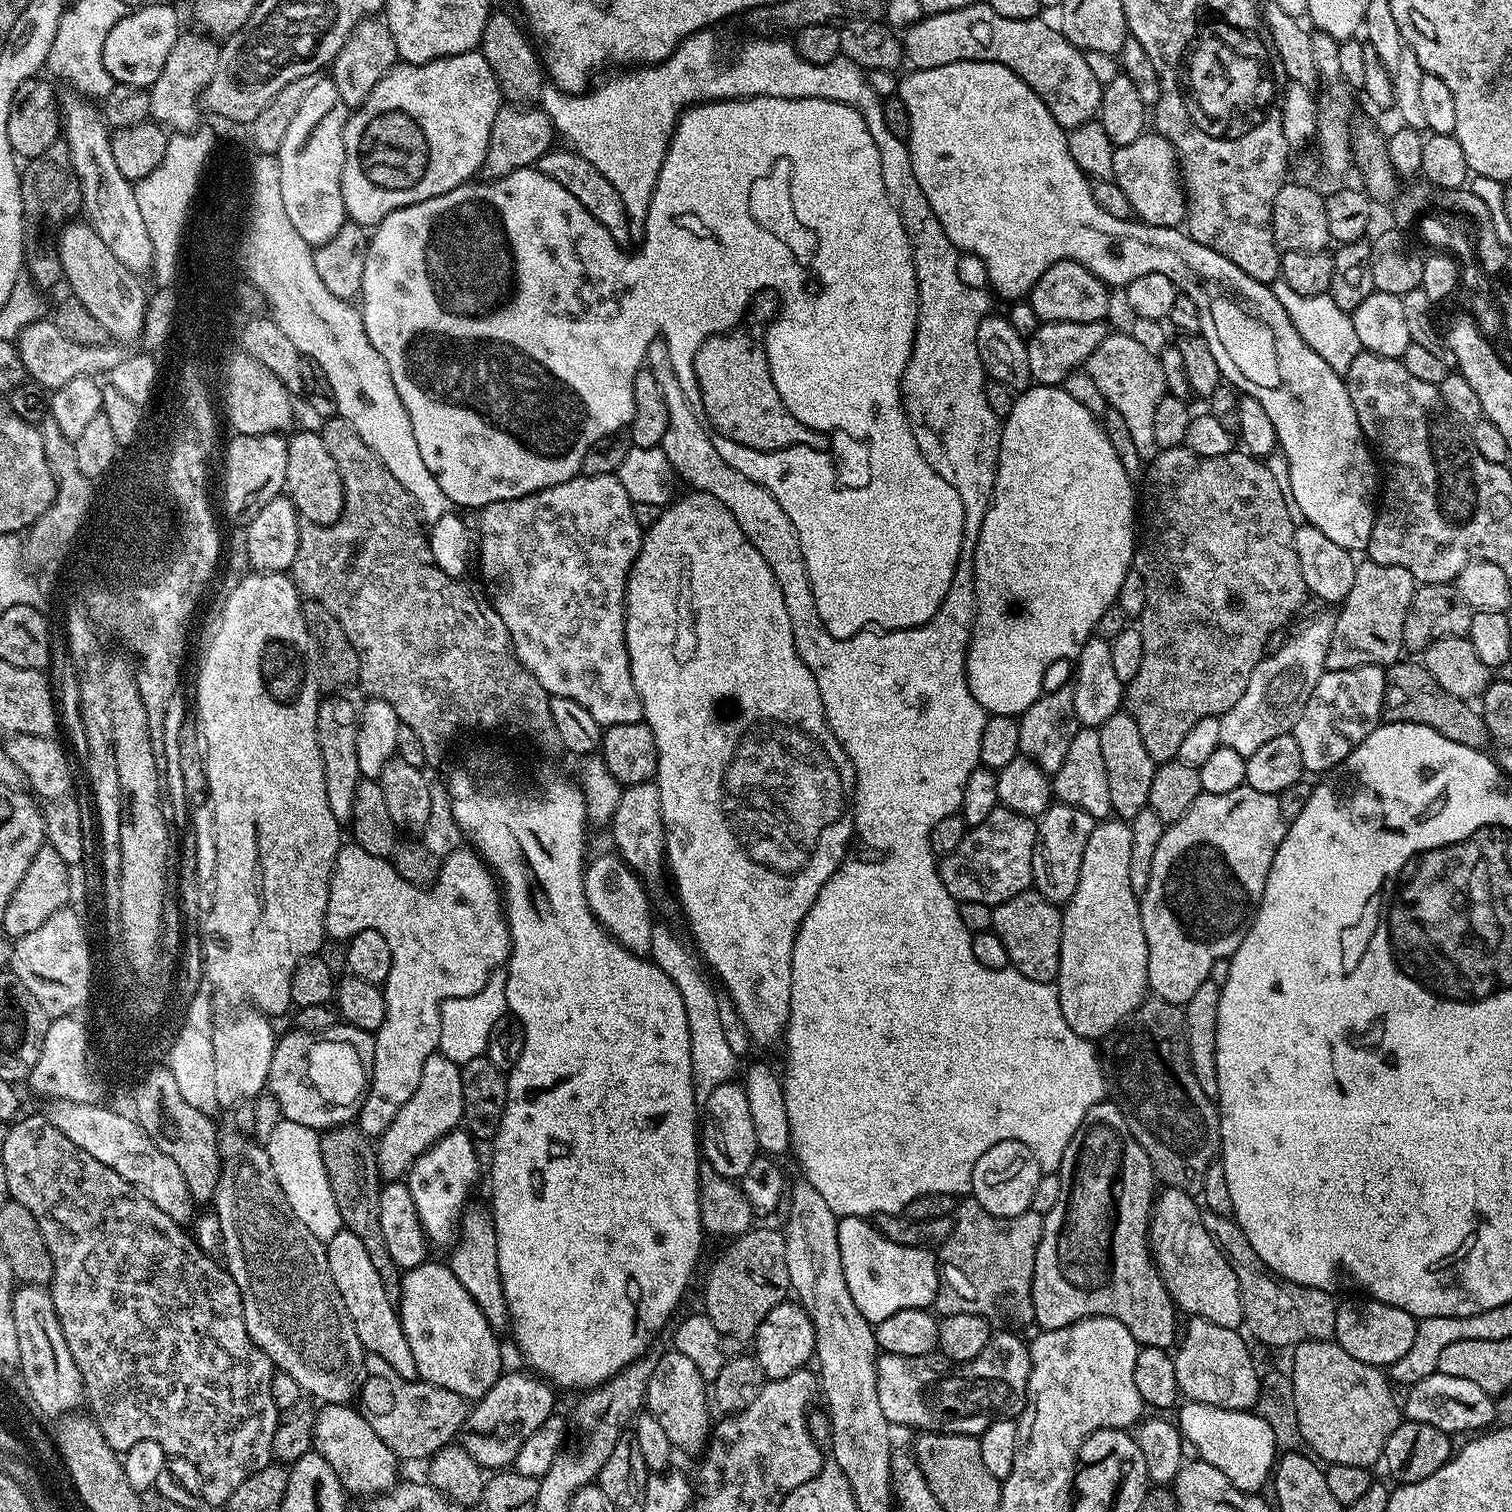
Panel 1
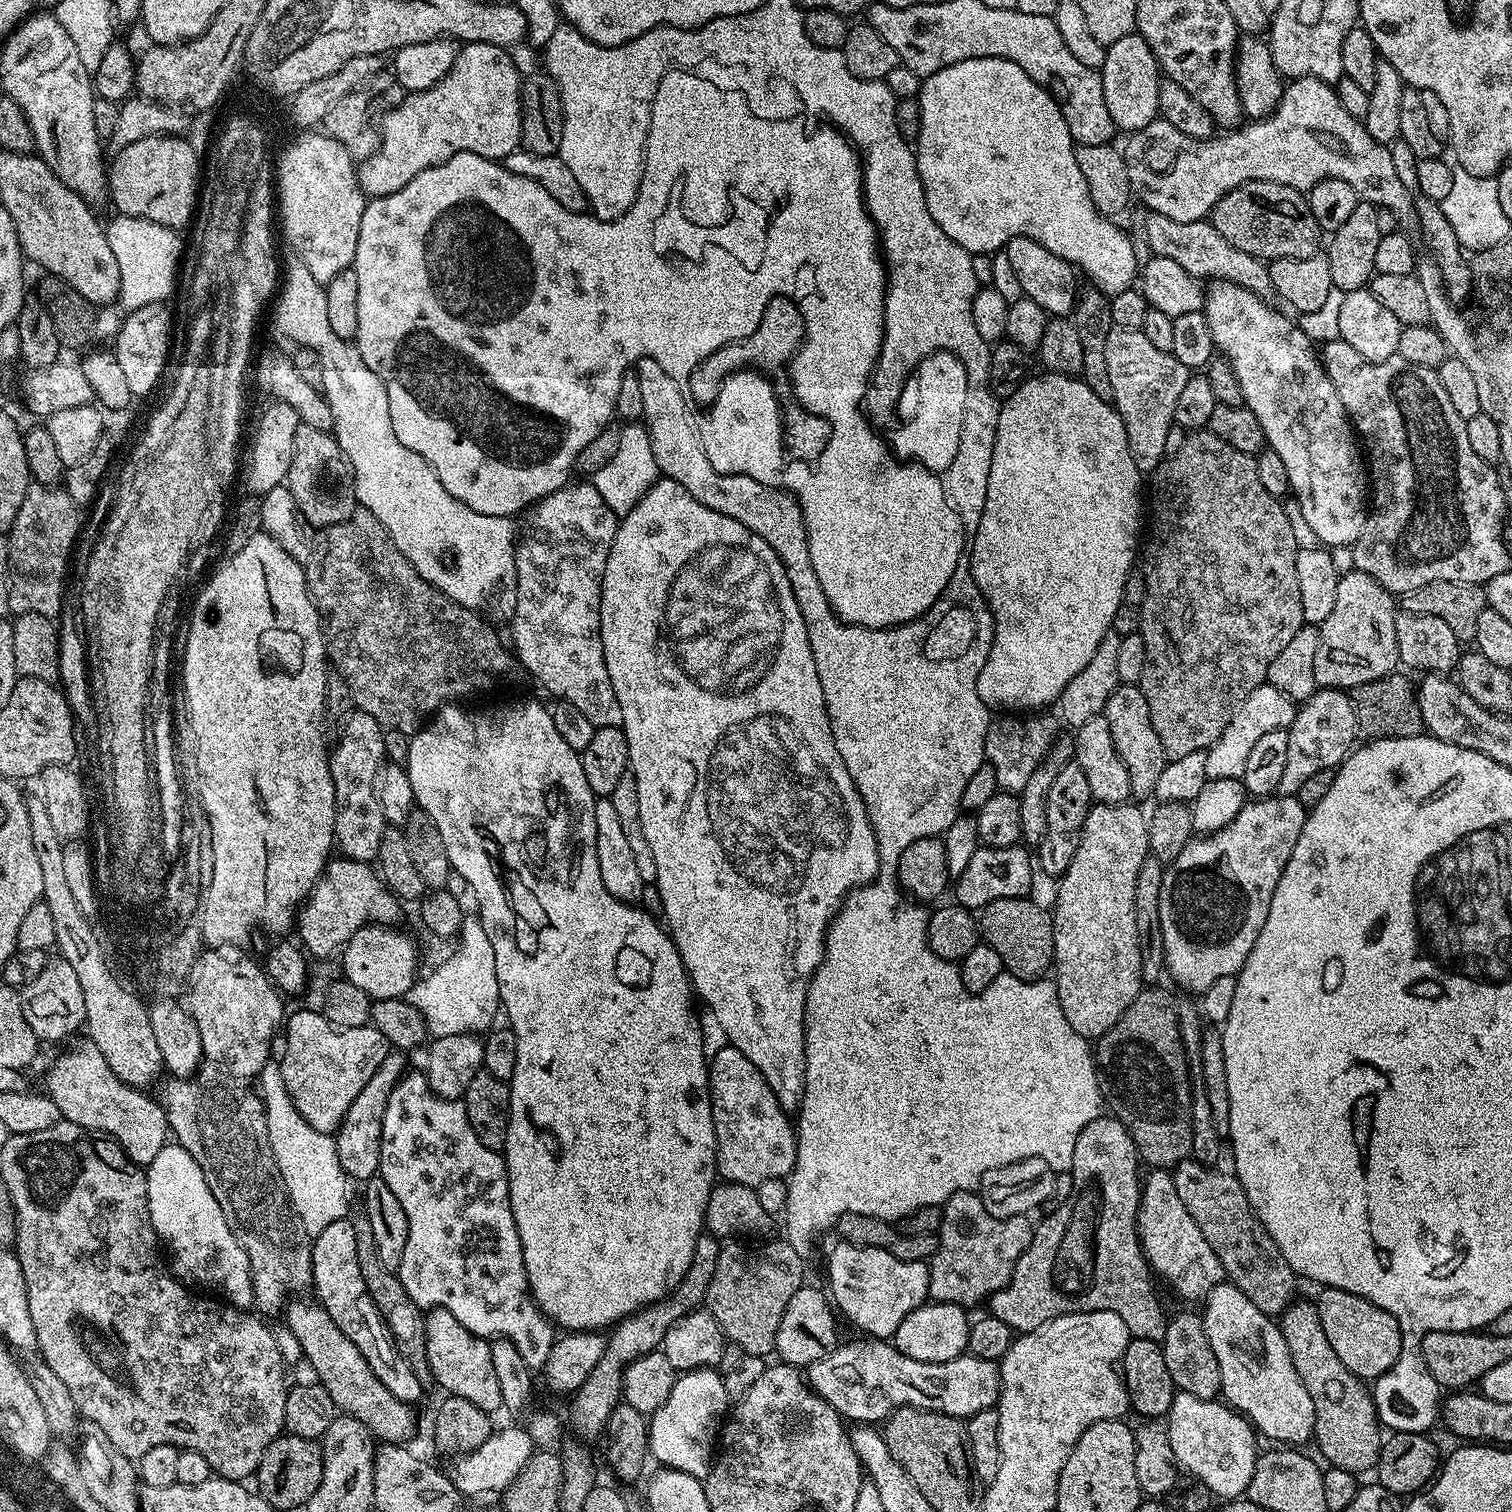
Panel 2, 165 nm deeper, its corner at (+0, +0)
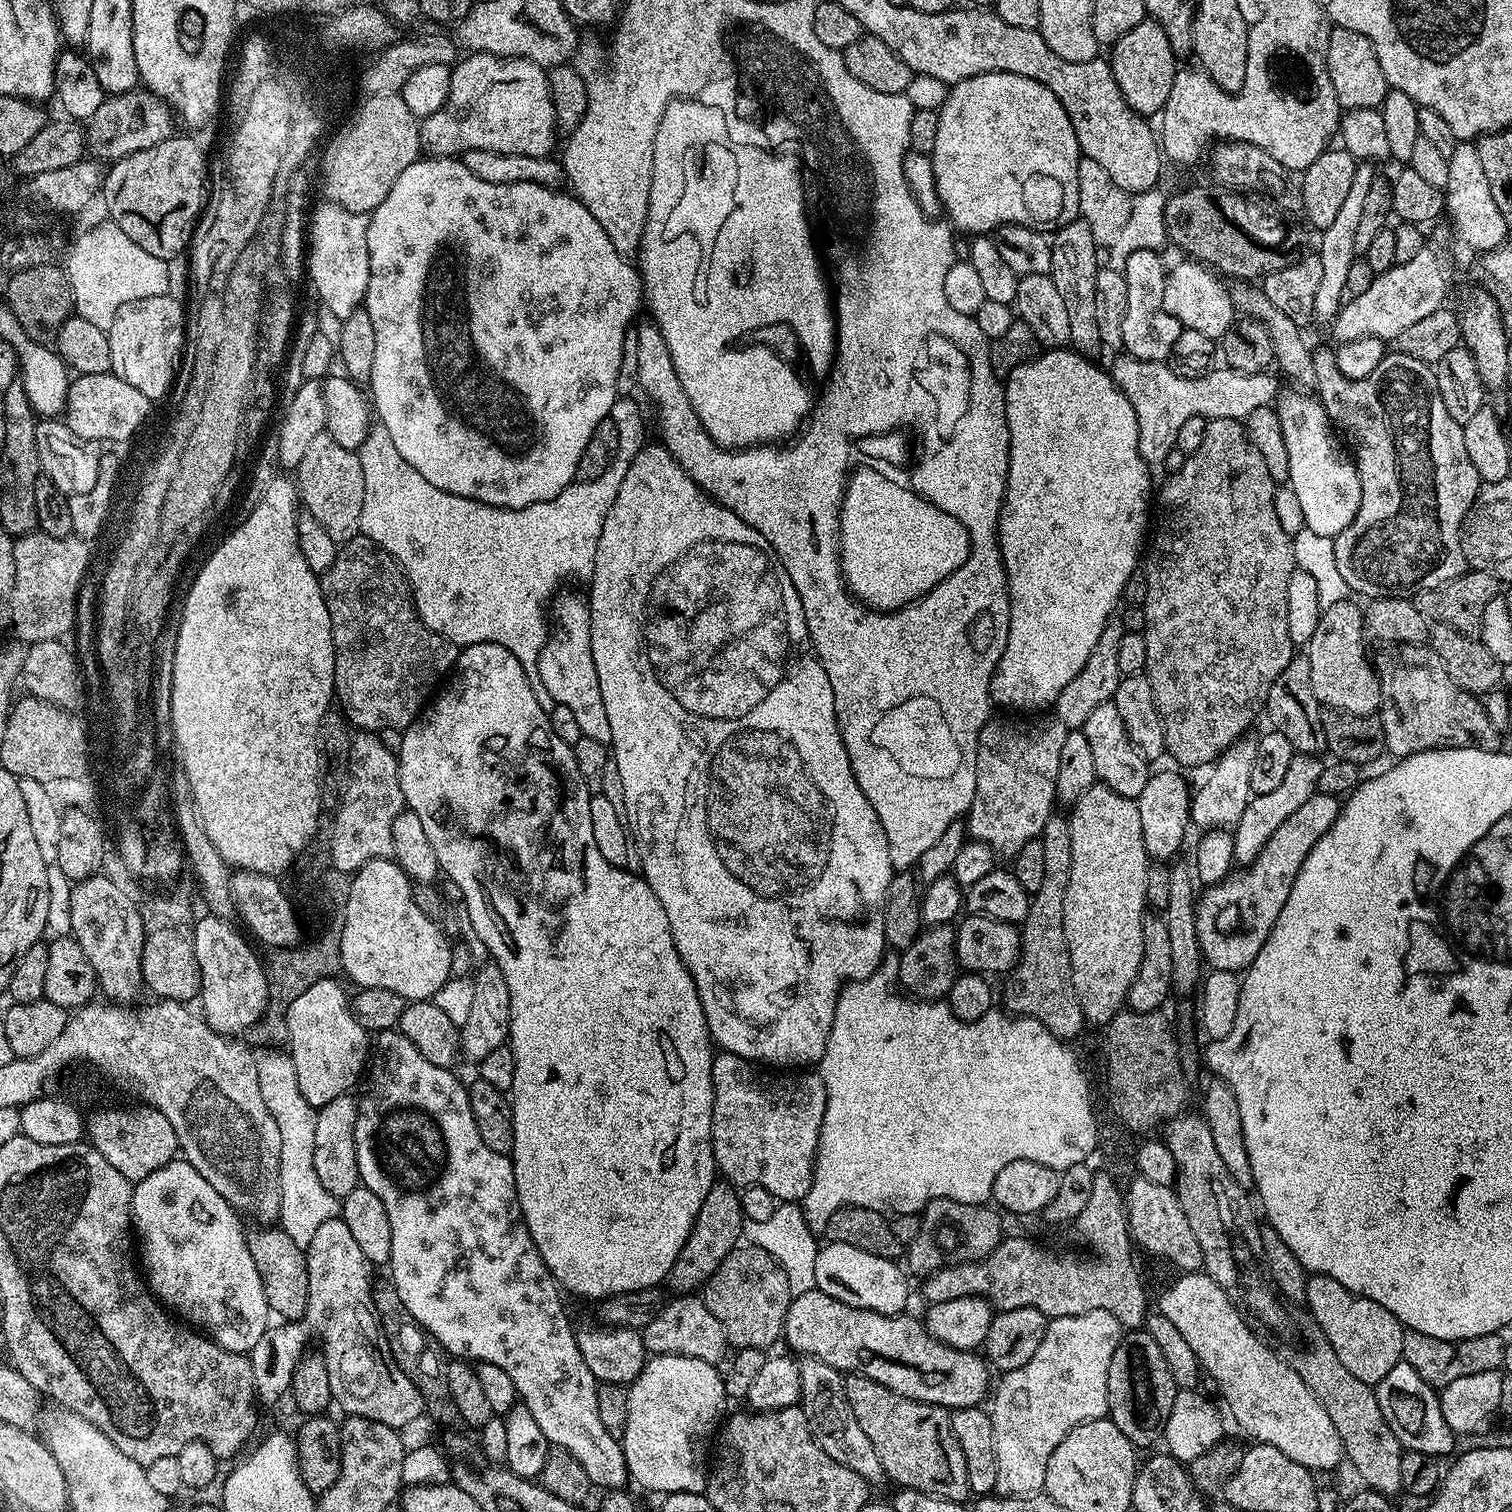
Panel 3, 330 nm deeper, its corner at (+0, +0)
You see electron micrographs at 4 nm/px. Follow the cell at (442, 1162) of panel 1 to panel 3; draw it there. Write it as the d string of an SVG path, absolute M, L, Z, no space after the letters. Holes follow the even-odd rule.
M396 1028L375 1033L374 1051L371 1053L370 1063L367 1065L362 1087L359 1089L360 1096L358 1095L356 1100L354 1150L358 1154L360 1184L374 1190L374 1194L382 1198L382 1206L386 1206L386 1215L390 1218L388 1264L390 1269L392 1268L391 1282L398 1290L398 1298L402 1298L402 1306L410 1310L410 1314L420 1323L421 1328L436 1339L449 1357L480 1364L493 1364L499 1366L510 1377L510 1382L514 1382L516 1387L517 1397L527 1406L530 1414L534 1414L534 1419L538 1421L542 1434L546 1434L549 1445L574 1454L574 1458L578 1458L579 1464L582 1465L582 1470L586 1470L586 1478L590 1478L593 1486L600 1490L623 1489L627 1485L624 1483L629 1483L630 1480L624 1457L624 1445L617 1437L608 1433L606 1426L602 1426L598 1415L596 1393L598 1381L594 1378L594 1374L590 1374L590 1366L582 1362L582 1350L578 1350L576 1341L577 1329L572 1328L571 1322L568 1321L568 1312L560 1301L561 1289L550 1274L546 1262L542 1262L542 1254L538 1254L538 1246L534 1246L534 1238L530 1238L530 1230L520 1213L512 1161L507 1155L490 1150L490 1147L482 1142L478 1126L474 1122L474 1114L471 1113L468 1089L464 1084L460 1085L460 1080L454 1073L455 1071L442 1066L434 1066L434 1062L426 1062L418 1046L414 1046L414 1042L410 1042L410 1038L406 1038L406 1034L402 1034Z

